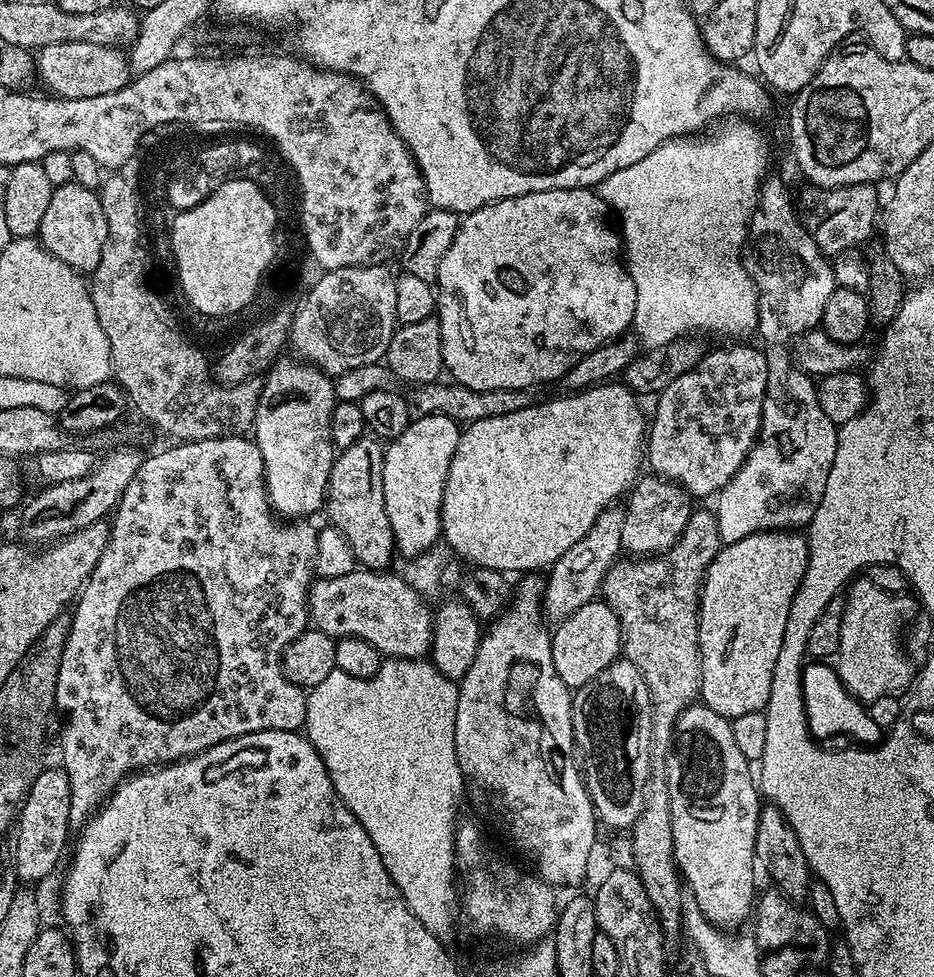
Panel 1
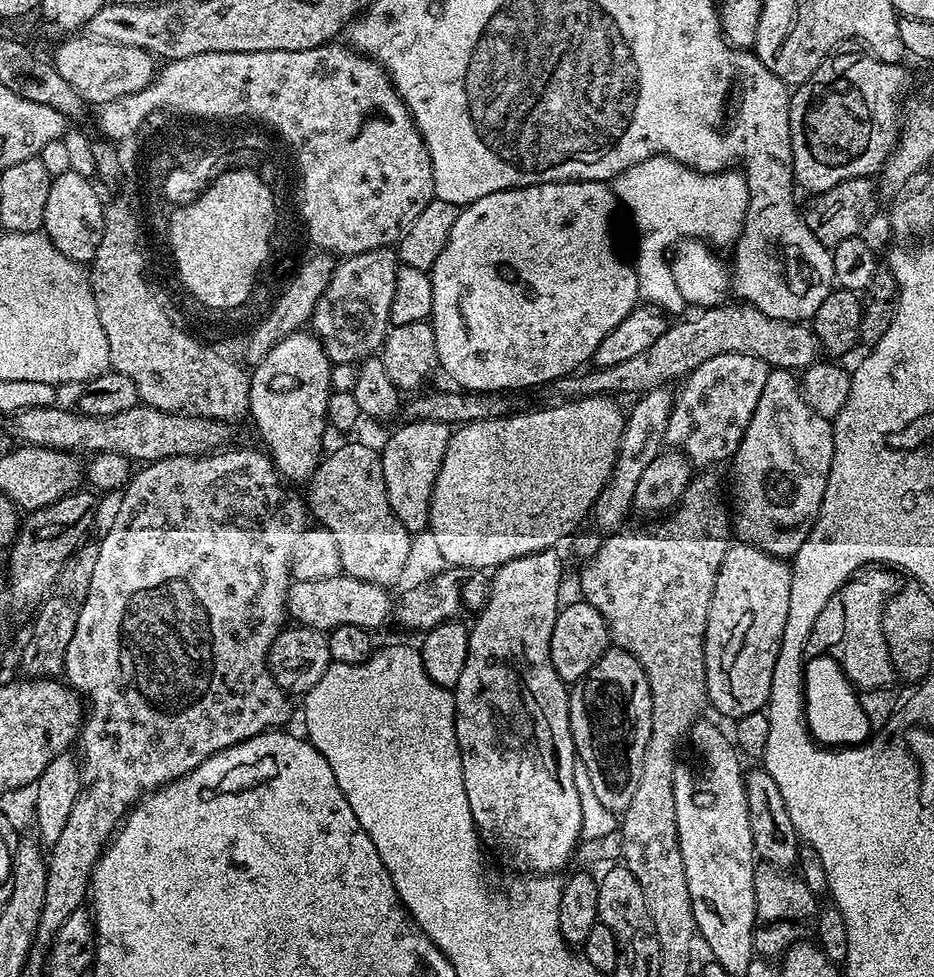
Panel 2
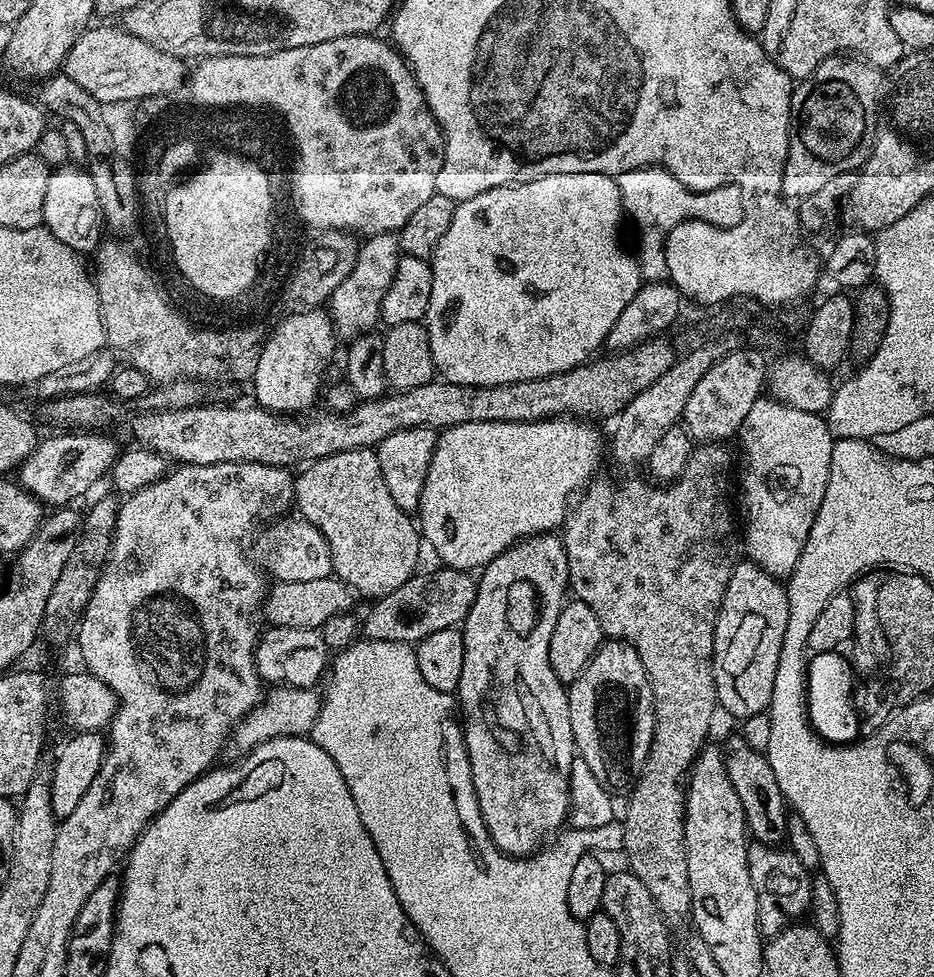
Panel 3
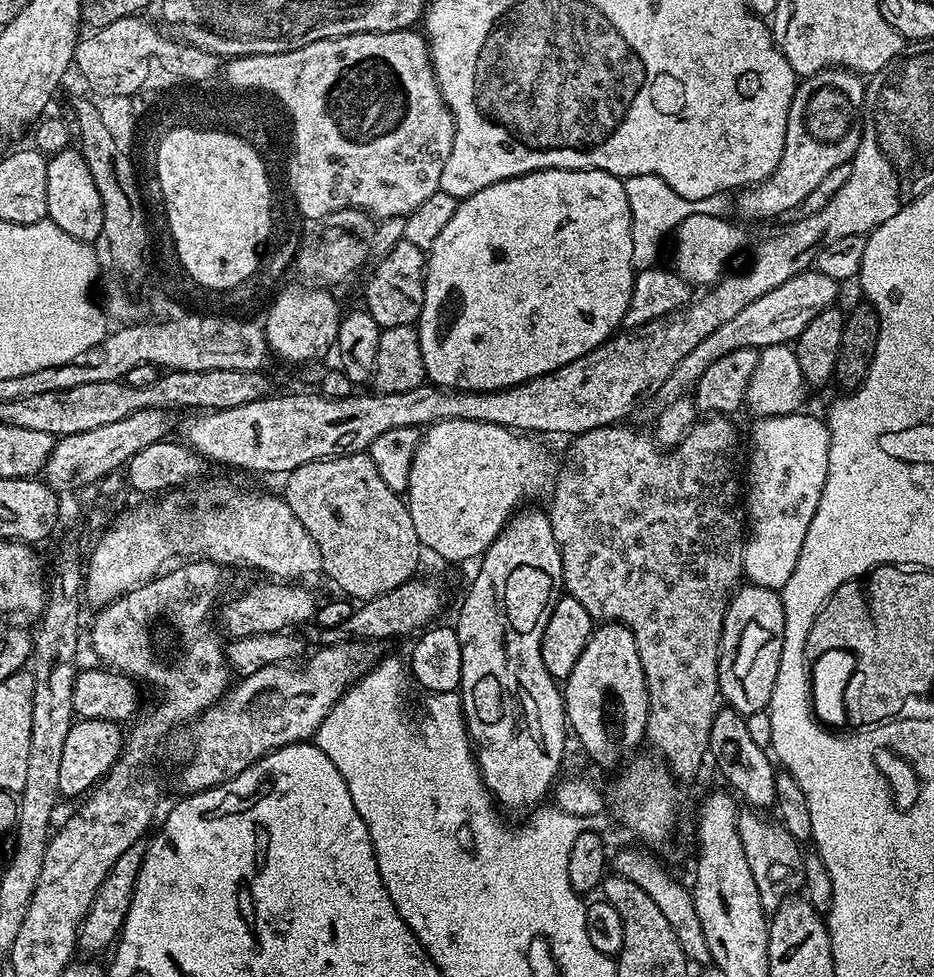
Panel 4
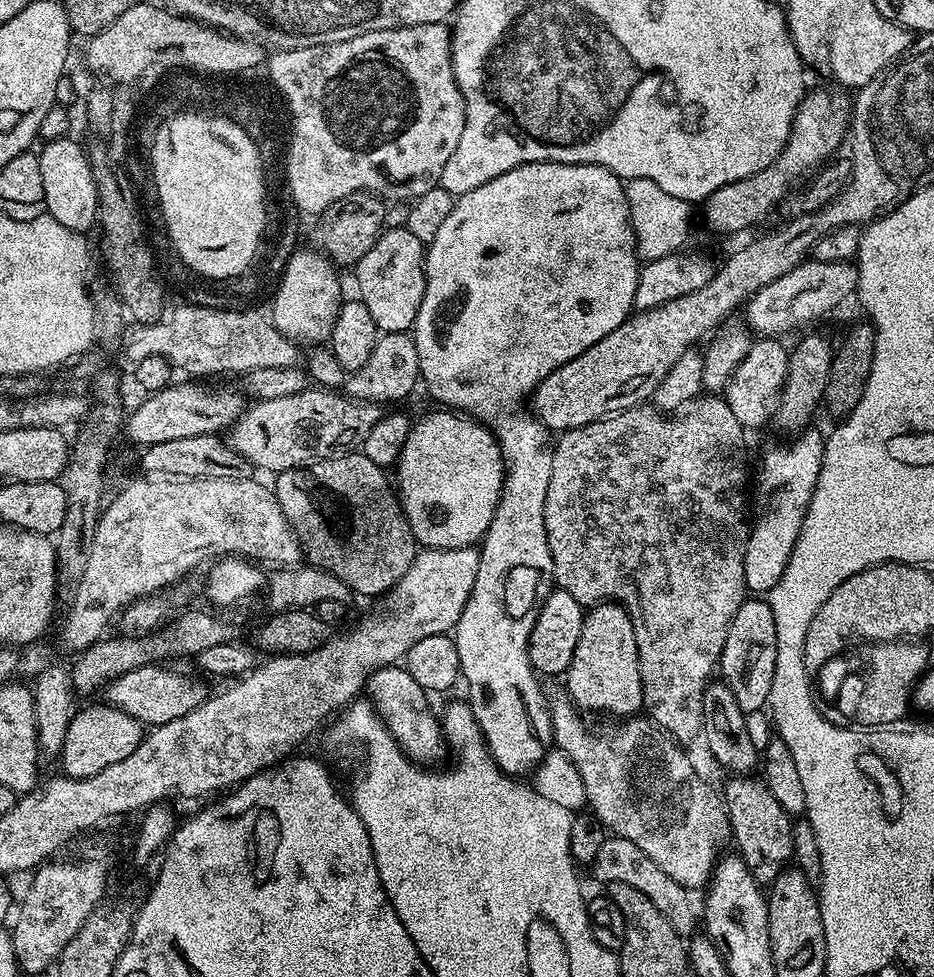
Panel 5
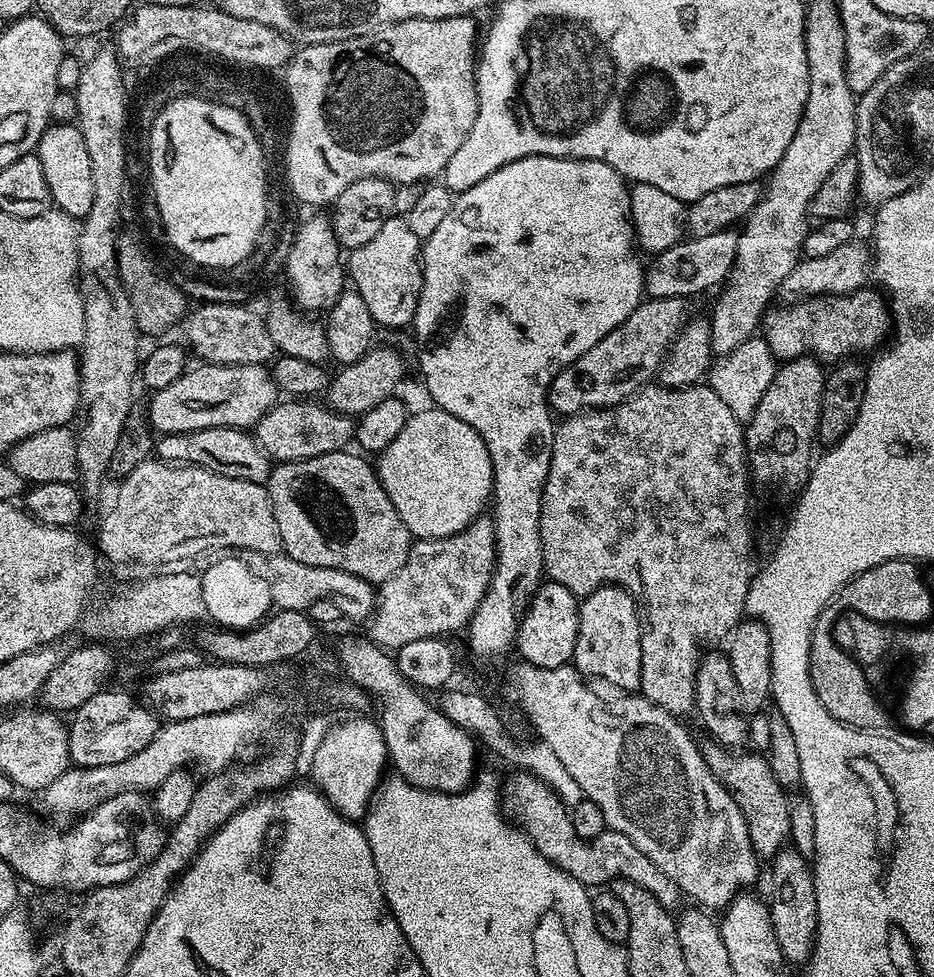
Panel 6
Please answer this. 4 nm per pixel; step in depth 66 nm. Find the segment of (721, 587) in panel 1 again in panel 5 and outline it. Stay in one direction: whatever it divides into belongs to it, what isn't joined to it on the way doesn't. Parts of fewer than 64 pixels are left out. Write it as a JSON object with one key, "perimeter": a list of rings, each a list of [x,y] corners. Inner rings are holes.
{"perimeter":[[[748,598],[734,614],[726,634],[726,646],[720,655],[719,671],[724,671],[723,683],[730,686],[738,706],[745,714],[761,711],[768,703],[770,686],[774,682],[774,662],[778,658],[778,634],[774,630],[774,614],[767,599]]]}

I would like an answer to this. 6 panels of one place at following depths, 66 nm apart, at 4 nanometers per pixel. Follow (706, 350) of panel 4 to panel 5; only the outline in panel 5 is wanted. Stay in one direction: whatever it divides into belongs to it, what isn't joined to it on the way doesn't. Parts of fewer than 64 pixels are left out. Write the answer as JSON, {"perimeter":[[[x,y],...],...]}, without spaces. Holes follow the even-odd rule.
{"perimeter":[[[809,258],[774,282],[762,286],[762,290],[752,296],[746,304],[746,323],[757,337],[783,337],[783,332],[792,332],[807,320],[834,311],[843,300],[851,301],[856,291],[858,273],[855,265],[847,261],[824,263]]]}

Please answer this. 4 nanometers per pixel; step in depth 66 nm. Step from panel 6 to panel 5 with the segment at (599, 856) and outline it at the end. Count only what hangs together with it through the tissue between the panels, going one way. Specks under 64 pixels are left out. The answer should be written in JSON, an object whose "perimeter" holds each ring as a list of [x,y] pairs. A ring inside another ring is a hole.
{"perimeter":[[[619,838],[605,839],[602,850],[598,850],[598,854],[592,859],[590,871],[601,880],[601,885],[625,884],[634,886],[634,890],[642,890],[642,894],[646,894],[646,898],[650,898],[650,902],[654,902],[654,906],[658,906],[658,910],[662,910],[666,922],[670,922],[670,926],[674,926],[678,935],[688,938],[697,931],[698,908],[697,905],[696,908],[692,905],[692,900],[688,897],[691,896],[689,889],[674,882],[674,878],[670,878],[670,874],[666,874],[666,870],[660,869],[650,859],[650,854],[642,854],[642,850],[638,850],[638,846],[634,846],[634,842]]]}

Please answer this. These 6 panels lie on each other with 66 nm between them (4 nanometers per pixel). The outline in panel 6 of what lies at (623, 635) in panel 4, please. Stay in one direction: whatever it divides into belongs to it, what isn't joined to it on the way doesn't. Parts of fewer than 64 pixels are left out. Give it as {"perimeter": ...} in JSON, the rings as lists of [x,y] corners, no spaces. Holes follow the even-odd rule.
{"perimeter":[[[603,584],[579,601],[578,638],[572,660],[581,676],[597,676],[608,684],[632,694],[639,689],[642,674],[642,642],[640,641],[640,615],[634,598],[625,588]]]}

